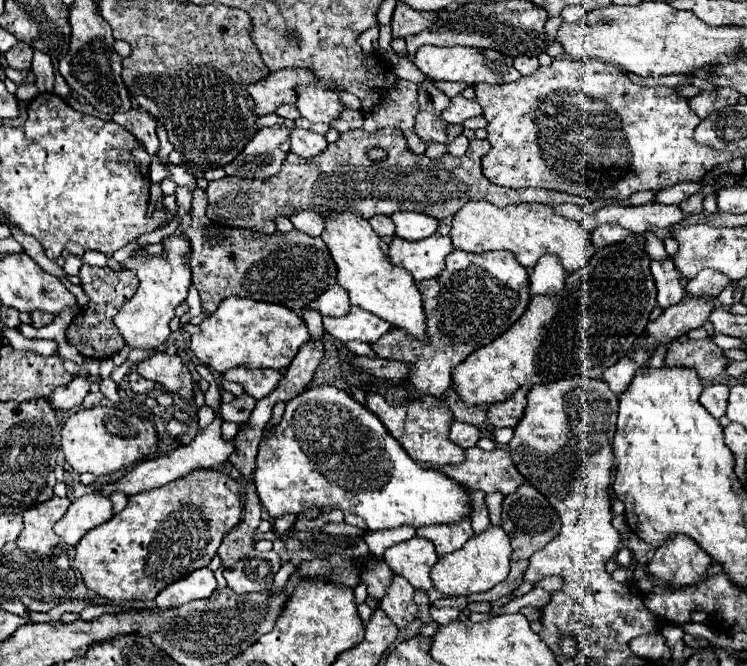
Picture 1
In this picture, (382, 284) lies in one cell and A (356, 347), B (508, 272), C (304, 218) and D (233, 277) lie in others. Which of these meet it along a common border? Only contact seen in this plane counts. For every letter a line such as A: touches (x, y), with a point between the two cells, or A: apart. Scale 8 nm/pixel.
A: apart
B: touches (424, 322)
C: touches (323, 226)
D: touches (330, 257)

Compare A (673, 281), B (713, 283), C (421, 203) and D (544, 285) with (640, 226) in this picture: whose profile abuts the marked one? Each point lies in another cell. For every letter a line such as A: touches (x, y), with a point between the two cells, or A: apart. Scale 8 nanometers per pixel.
A: apart
B: apart
C: touches (603, 207)
D: apart

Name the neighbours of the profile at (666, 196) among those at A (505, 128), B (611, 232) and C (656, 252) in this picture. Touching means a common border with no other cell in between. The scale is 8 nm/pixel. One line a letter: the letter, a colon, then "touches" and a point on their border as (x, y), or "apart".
A: touches (679, 182)
B: apart
C: apart

